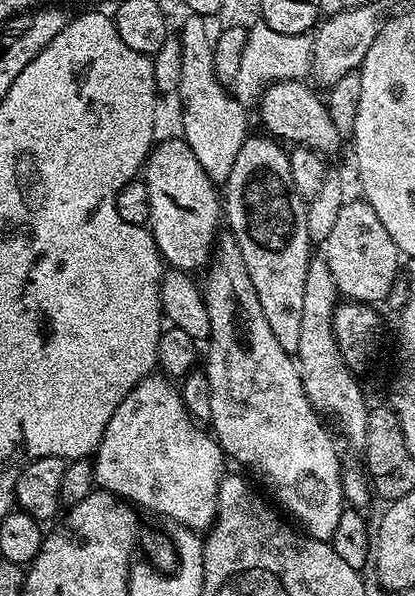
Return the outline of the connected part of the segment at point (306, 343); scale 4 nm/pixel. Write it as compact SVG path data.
M324 257L310 258L307 265L307 285L303 285L303 318L301 318L299 332L299 349L295 352L295 362L297 370L301 372L303 389L309 398L309 404L313 410L322 416L331 418L337 422L337 427L357 445L364 444L365 430L367 429L367 417L369 407L365 399L361 396L361 387L356 383L354 372L350 371L349 366L343 361L339 353L339 345L335 341L333 332L333 314L339 302L339 292L335 285L335 277L331 277L331 269L327 269L327 261Z

